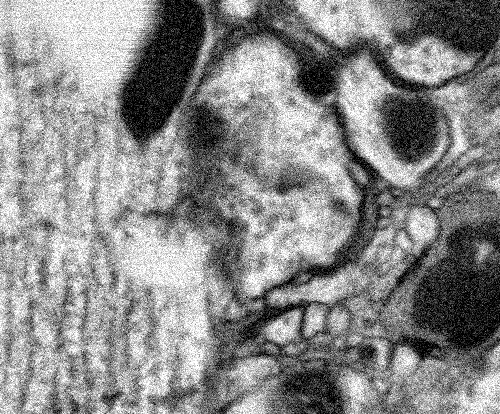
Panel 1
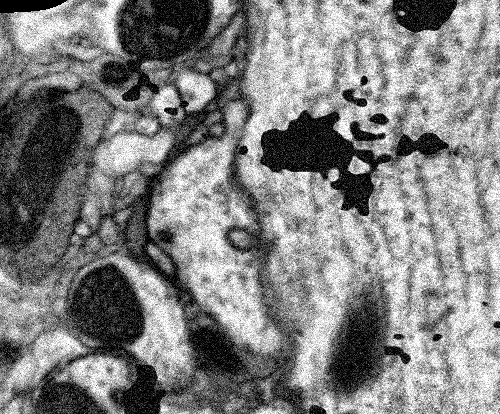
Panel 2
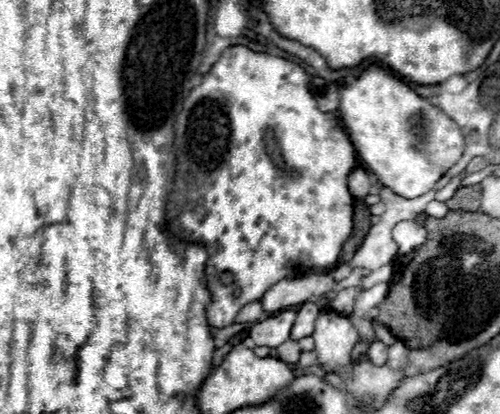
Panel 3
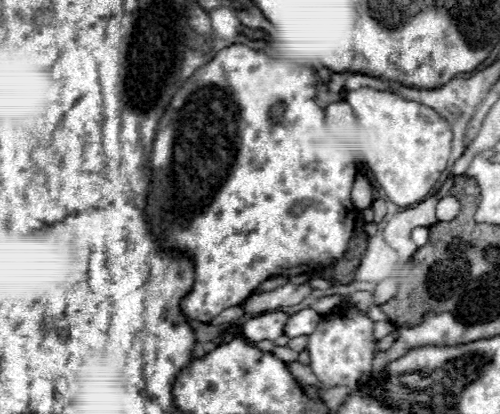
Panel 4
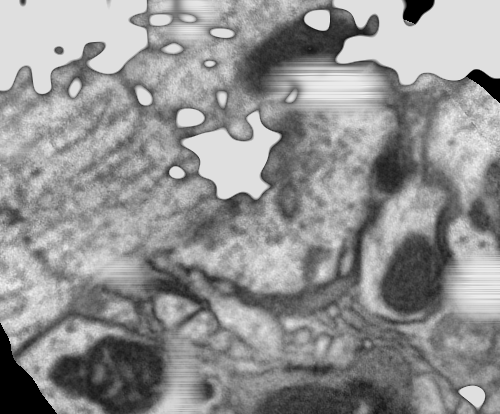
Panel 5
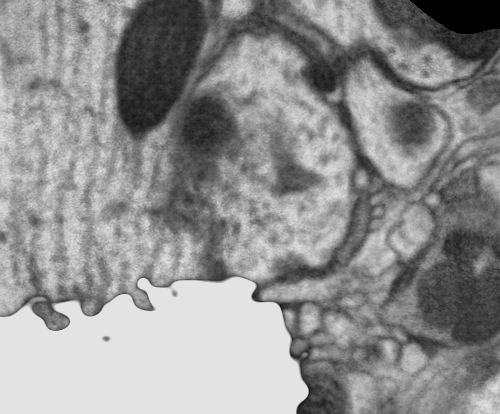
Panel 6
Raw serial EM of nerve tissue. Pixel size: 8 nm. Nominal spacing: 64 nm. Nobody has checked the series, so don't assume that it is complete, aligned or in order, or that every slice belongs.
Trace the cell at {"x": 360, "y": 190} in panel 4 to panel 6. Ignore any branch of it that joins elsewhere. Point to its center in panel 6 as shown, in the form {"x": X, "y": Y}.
{"x": 362, "y": 179}

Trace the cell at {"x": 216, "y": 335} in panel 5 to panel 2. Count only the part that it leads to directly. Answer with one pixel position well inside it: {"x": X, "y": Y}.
{"x": 148, "y": 125}

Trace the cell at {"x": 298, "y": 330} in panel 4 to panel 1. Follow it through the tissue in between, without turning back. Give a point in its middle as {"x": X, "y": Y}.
{"x": 314, "y": 321}

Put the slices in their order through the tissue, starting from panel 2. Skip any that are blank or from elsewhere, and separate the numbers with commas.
2, 5, 1, 6, 3, 4

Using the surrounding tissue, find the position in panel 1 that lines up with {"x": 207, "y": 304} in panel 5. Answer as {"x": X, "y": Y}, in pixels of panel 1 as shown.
{"x": 304, "y": 301}

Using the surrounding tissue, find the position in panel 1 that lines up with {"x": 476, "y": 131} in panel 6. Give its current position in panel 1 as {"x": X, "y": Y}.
{"x": 479, "y": 137}

